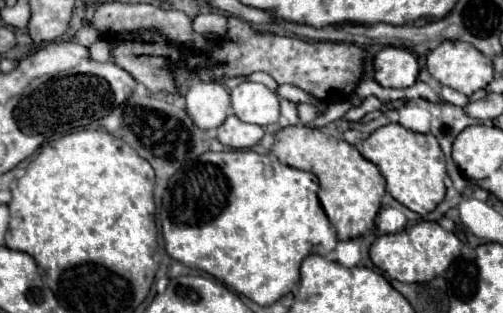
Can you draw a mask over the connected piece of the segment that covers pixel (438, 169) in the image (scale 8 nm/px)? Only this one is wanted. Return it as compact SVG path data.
M389 123L373 131L361 145L361 155L373 161L387 181L387 193L411 211L425 215L433 211L445 197L445 157L437 139L427 133L415 133L399 123Z

